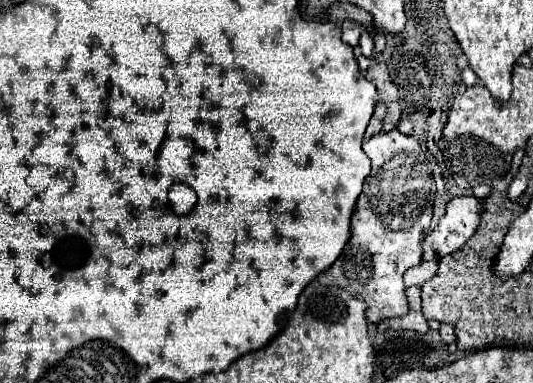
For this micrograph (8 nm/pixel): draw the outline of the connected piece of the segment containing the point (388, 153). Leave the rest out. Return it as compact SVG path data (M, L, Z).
M399 130L375 134L363 144L363 150L371 158L371 174L357 202L353 236L339 260L317 280L319 284L345 288L363 298L367 304L367 320L379 324L409 312L403 274L421 264L421 240L431 224L435 180L433 166L421 144Z

